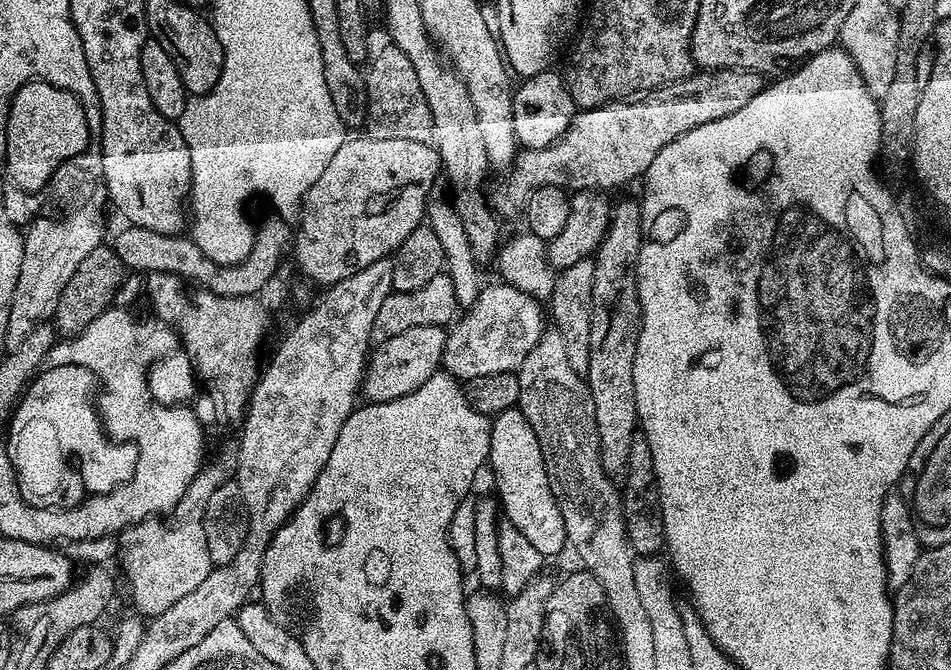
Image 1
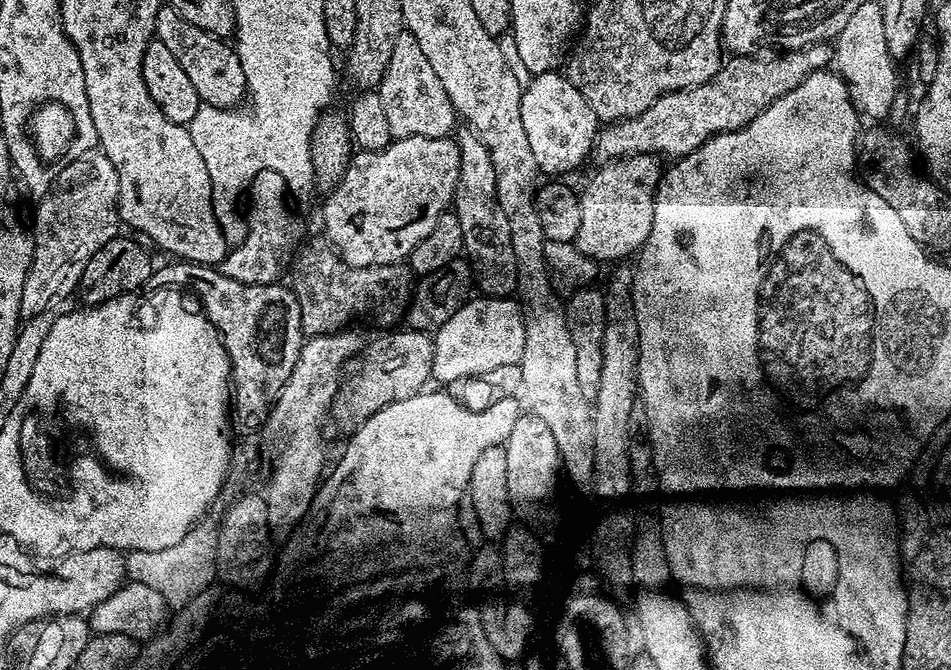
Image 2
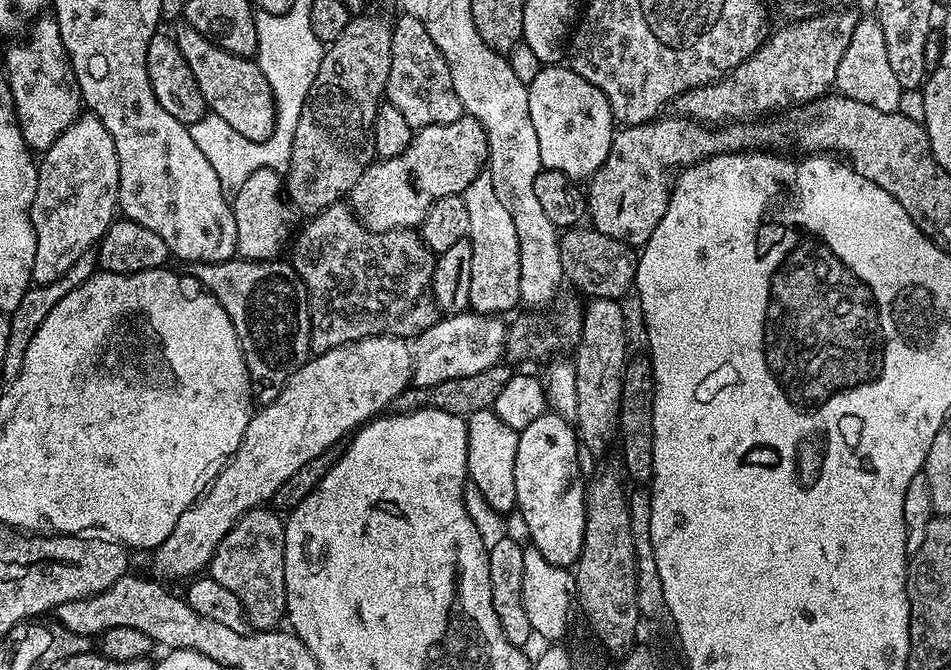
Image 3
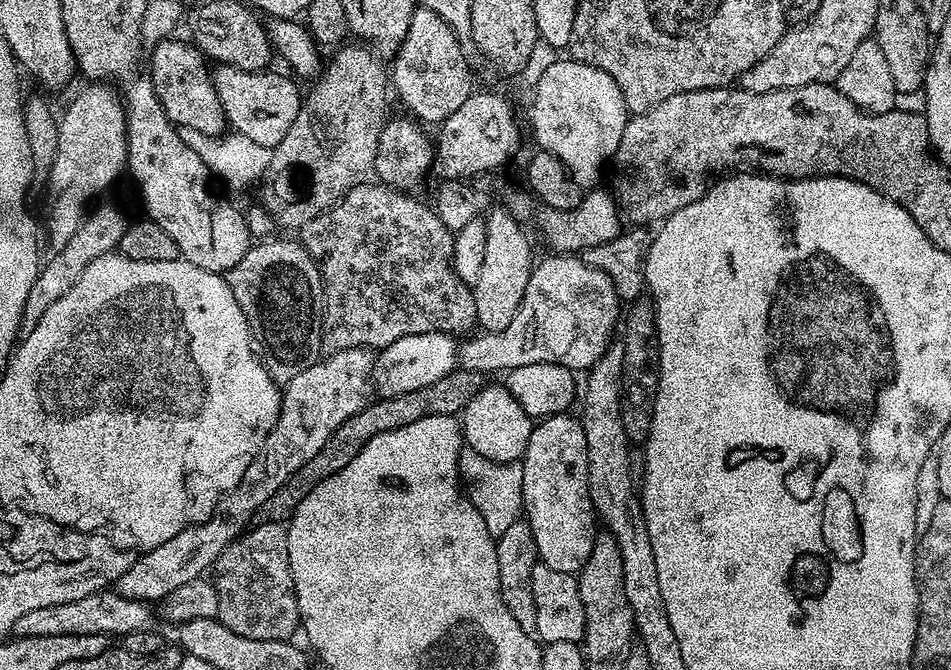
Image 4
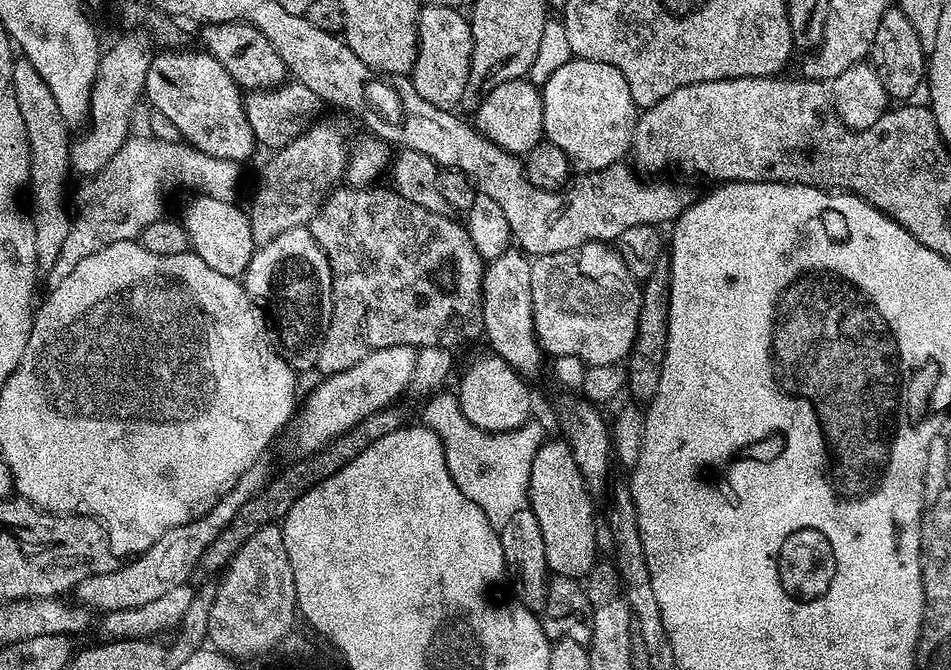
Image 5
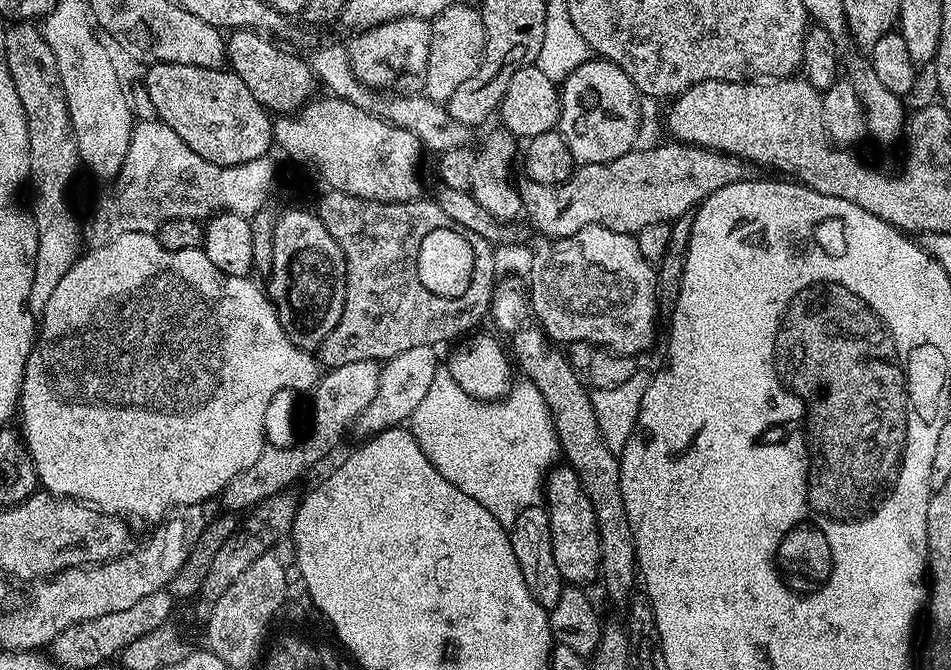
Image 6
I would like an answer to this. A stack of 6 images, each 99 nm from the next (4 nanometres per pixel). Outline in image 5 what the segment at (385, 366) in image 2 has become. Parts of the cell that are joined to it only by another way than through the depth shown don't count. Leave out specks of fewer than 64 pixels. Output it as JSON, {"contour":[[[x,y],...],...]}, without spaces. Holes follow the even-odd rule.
{"contour":[[[261,462],[250,466],[250,470],[246,470],[246,474],[239,476],[232,489],[222,494],[222,498],[208,512],[188,524],[162,534],[162,538],[158,538],[158,542],[154,542],[150,550],[131,557],[106,574],[94,574],[83,580],[74,589],[75,599],[89,610],[107,614],[143,606],[146,602],[169,593],[171,589],[189,583],[192,580],[192,571],[195,573],[199,569],[202,554],[206,554],[206,548],[210,546],[210,542],[217,540],[222,530],[226,530],[226,526],[230,526],[230,522],[240,513],[242,506],[246,506],[250,498],[257,496],[266,487],[270,479],[266,464]]]}

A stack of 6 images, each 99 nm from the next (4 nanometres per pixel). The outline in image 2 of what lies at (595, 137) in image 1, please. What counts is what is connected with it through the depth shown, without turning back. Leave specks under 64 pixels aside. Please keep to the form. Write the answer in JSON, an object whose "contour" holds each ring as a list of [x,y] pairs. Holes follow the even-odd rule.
{"contour":[[[827,43],[812,44],[809,48],[801,48],[799,50],[760,50],[755,54],[733,55],[731,58],[728,58],[732,60],[725,59],[723,63],[721,63],[718,74],[714,74],[714,78],[710,78],[706,82],[702,82],[693,88],[683,88],[677,92],[666,92],[663,96],[660,96],[656,101],[654,101],[649,108],[642,110],[642,114],[638,114],[637,116],[628,116],[624,120],[617,120],[609,123],[607,126],[601,127],[596,134],[596,142],[594,145],[595,155],[600,155],[601,157],[599,159],[607,162],[609,160],[615,160],[618,156],[631,156],[635,152],[651,152],[653,154],[661,154],[660,152],[665,152],[666,155],[672,156],[668,158],[679,158],[686,154],[690,154],[698,146],[702,146],[711,136],[717,136],[719,132],[733,132],[742,126],[746,126],[754,118],[758,118],[758,114],[762,114],[762,110],[766,110],[766,106],[770,106],[778,98],[782,98],[782,94],[794,90],[794,86],[801,84],[810,74],[827,69],[833,56],[833,49],[829,47]]]}

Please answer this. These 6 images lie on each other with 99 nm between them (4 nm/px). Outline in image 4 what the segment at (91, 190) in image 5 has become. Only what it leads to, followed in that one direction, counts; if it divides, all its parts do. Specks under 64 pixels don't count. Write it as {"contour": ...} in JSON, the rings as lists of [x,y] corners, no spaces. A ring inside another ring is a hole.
{"contour":[[[97,203],[89,211],[84,217],[82,226],[74,230],[74,238],[70,238],[70,242],[66,242],[64,248],[53,251],[51,253],[53,256],[49,260],[47,257],[46,263],[41,267],[40,275],[34,278],[34,286],[30,286],[26,306],[22,306],[21,333],[34,330],[34,326],[38,326],[38,318],[42,318],[42,314],[46,314],[46,310],[50,310],[50,306],[54,306],[54,302],[58,302],[58,298],[62,298],[62,294],[66,294],[66,290],[70,290],[70,286],[78,282],[78,277],[86,265],[94,262],[94,258],[98,258],[104,252],[113,251],[119,245],[122,234],[130,223],[129,217],[124,217],[122,209],[104,203]]]}

